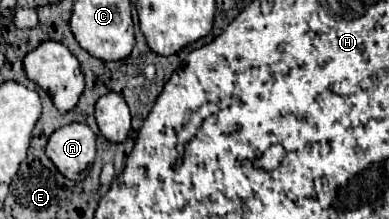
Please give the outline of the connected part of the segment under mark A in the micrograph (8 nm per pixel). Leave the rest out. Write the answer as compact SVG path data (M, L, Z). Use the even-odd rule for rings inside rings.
M69 123L53 131L47 157L71 181L83 181L95 159L95 135L87 123Z

